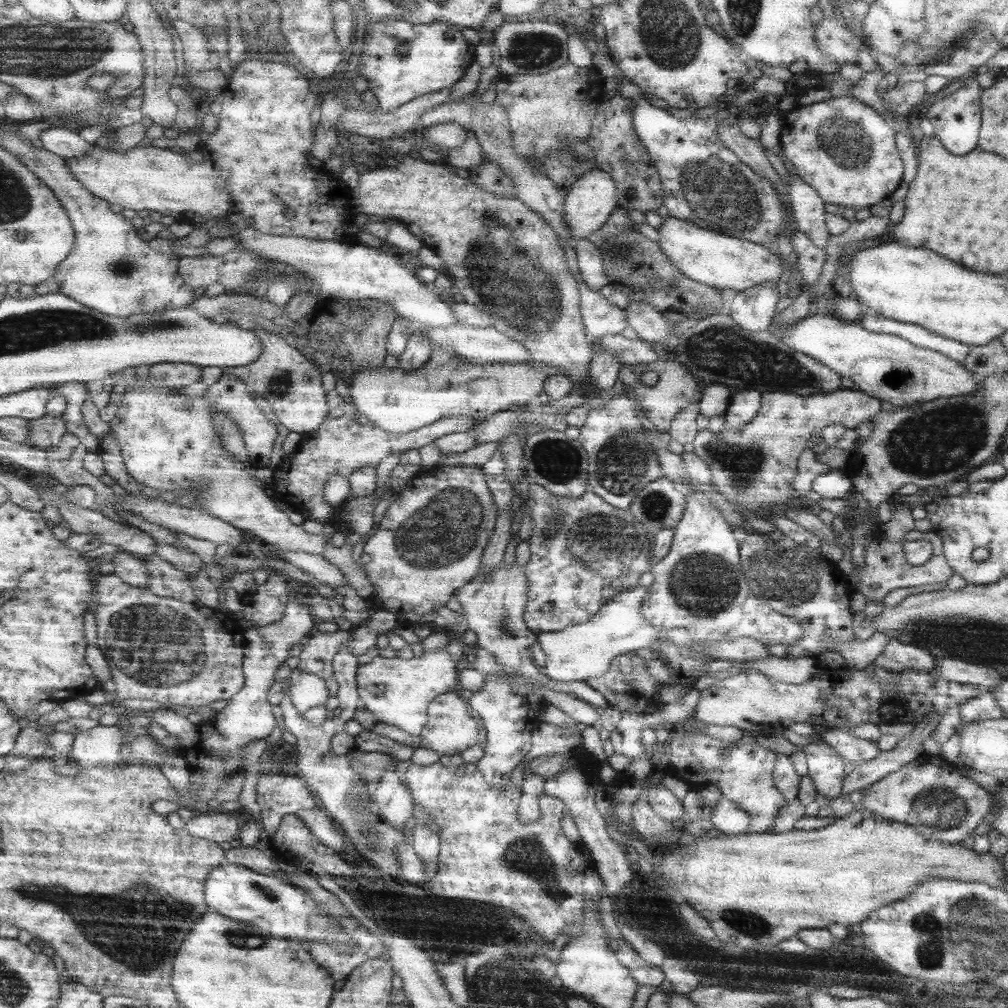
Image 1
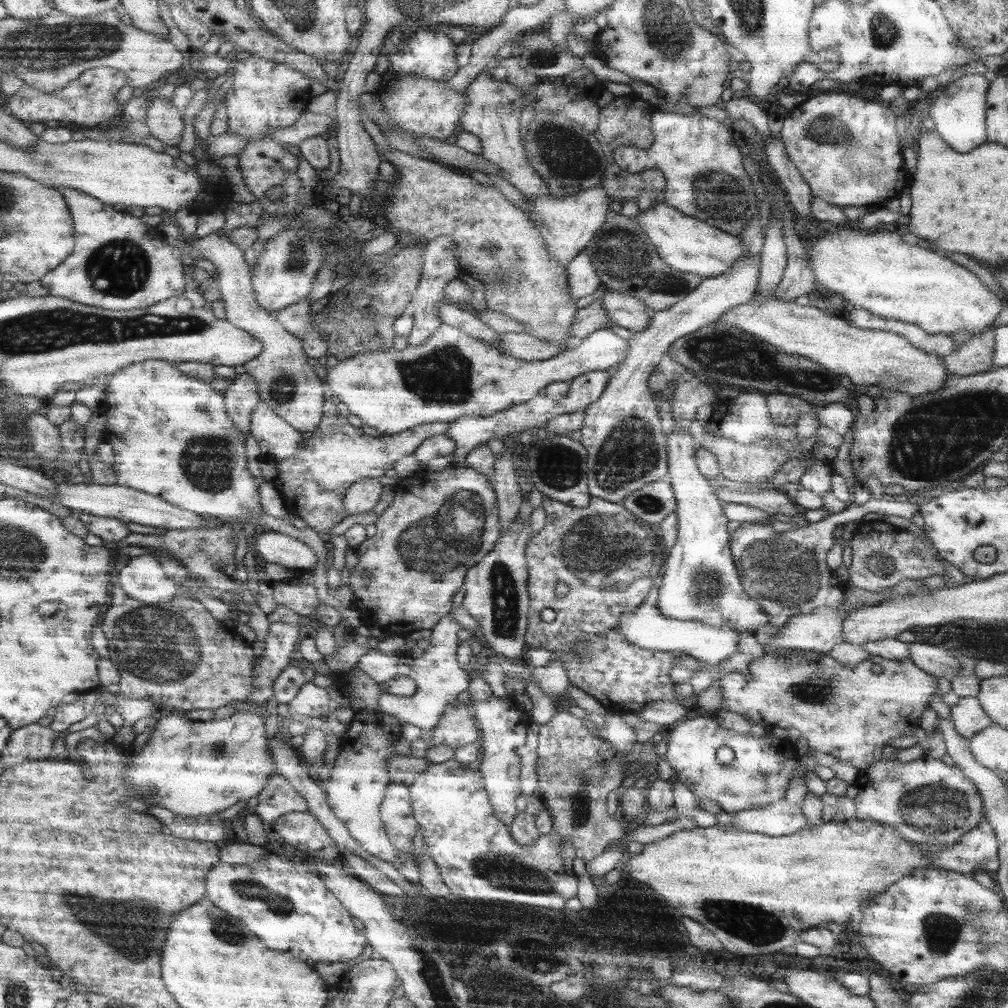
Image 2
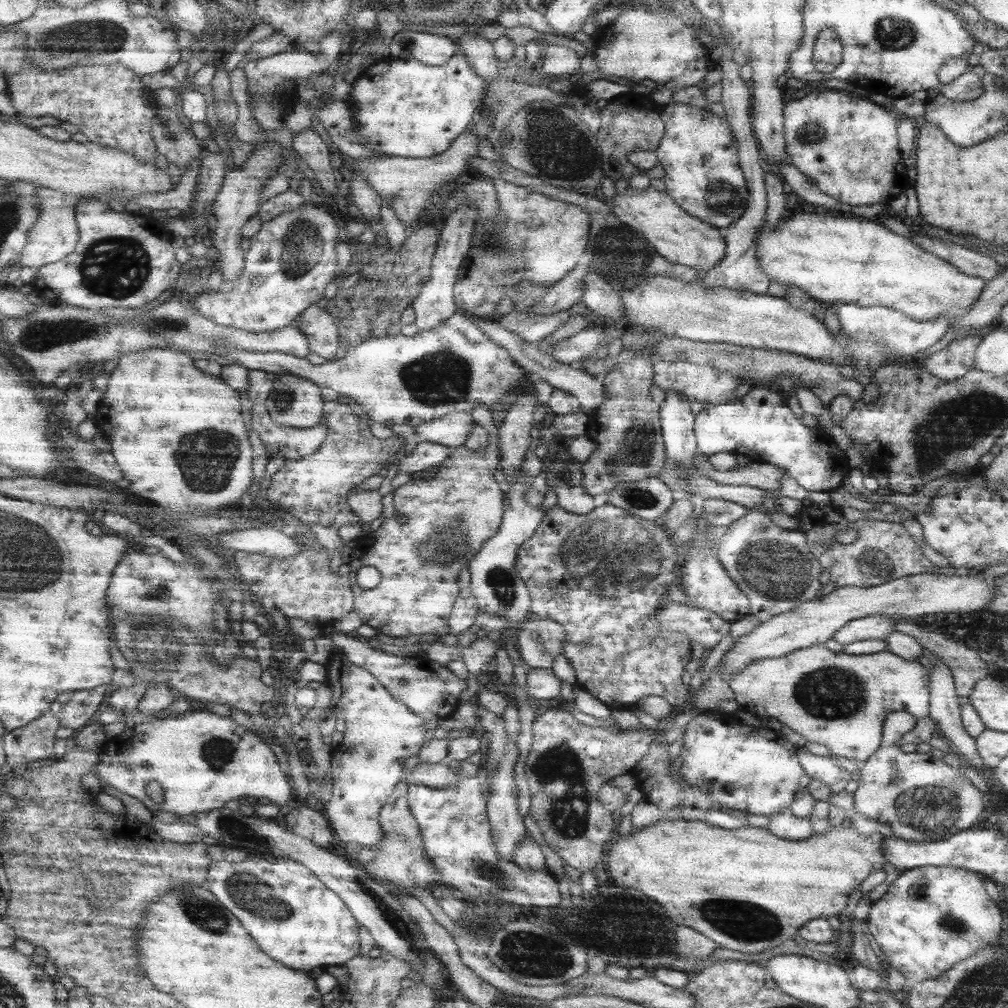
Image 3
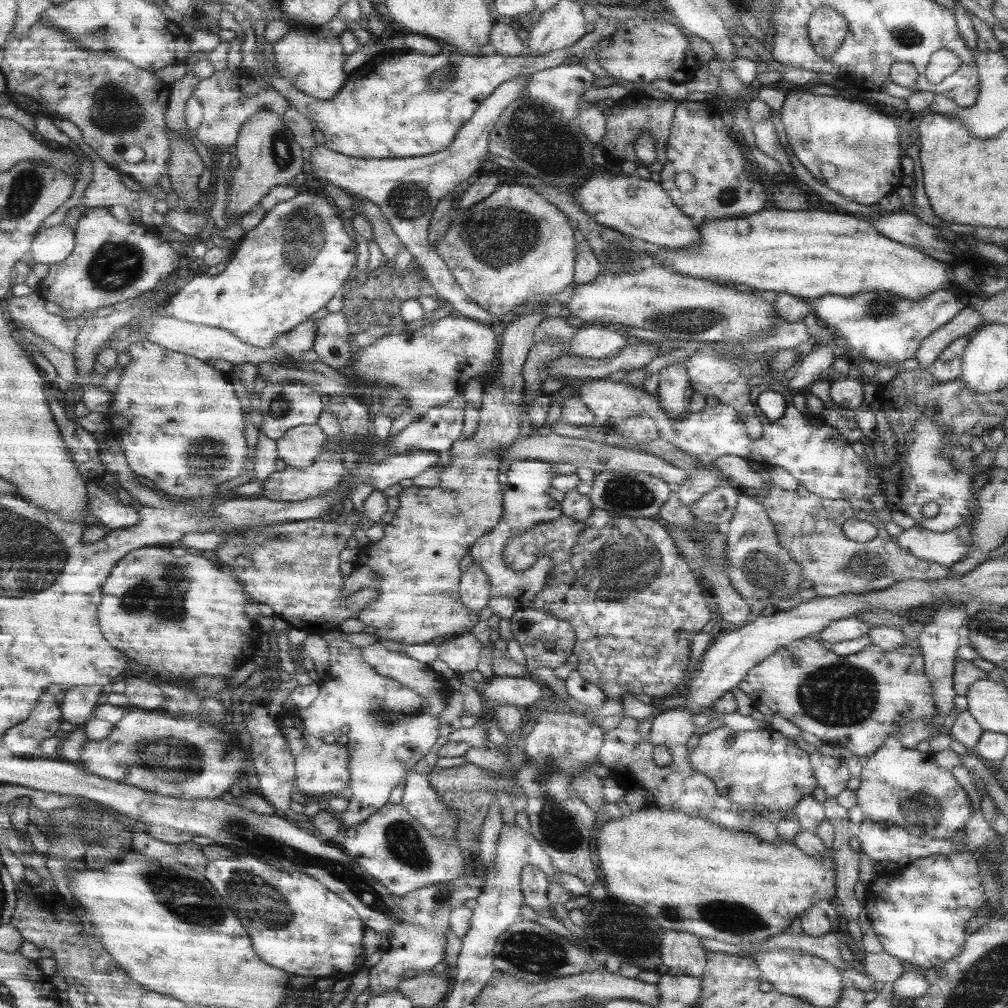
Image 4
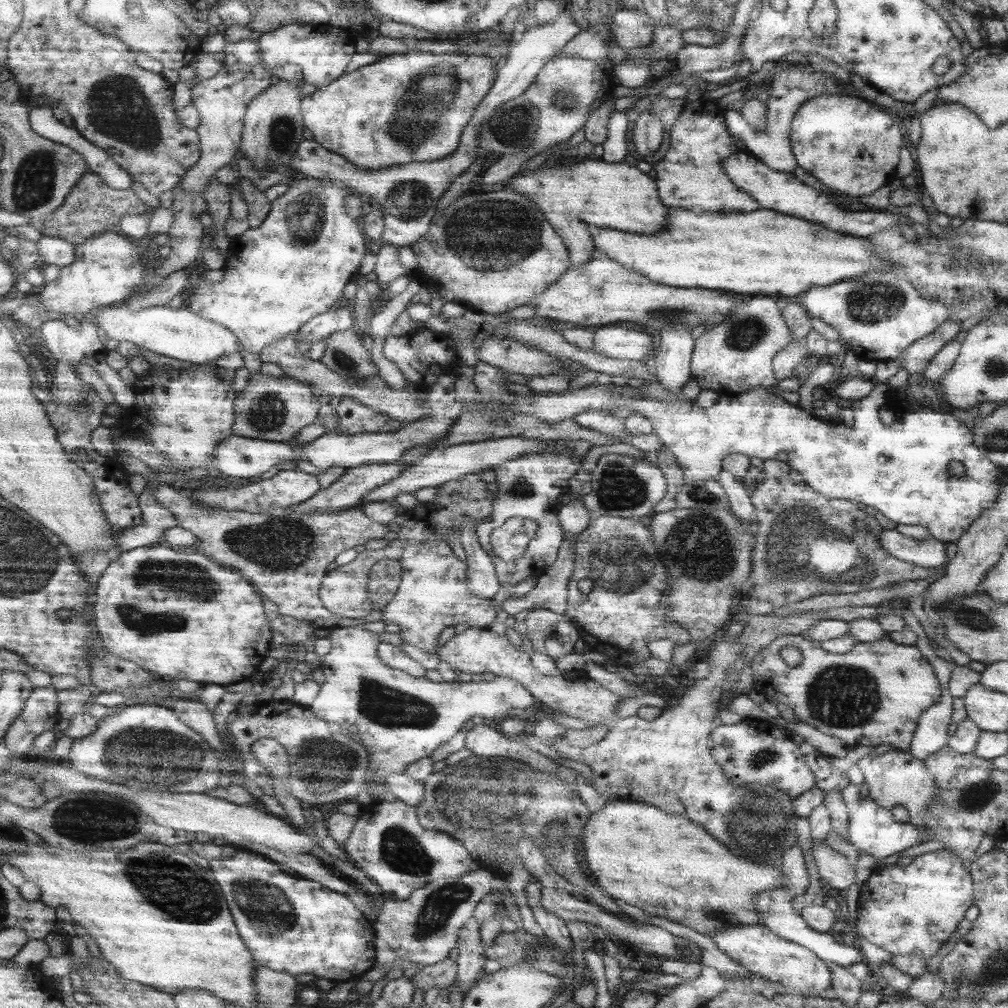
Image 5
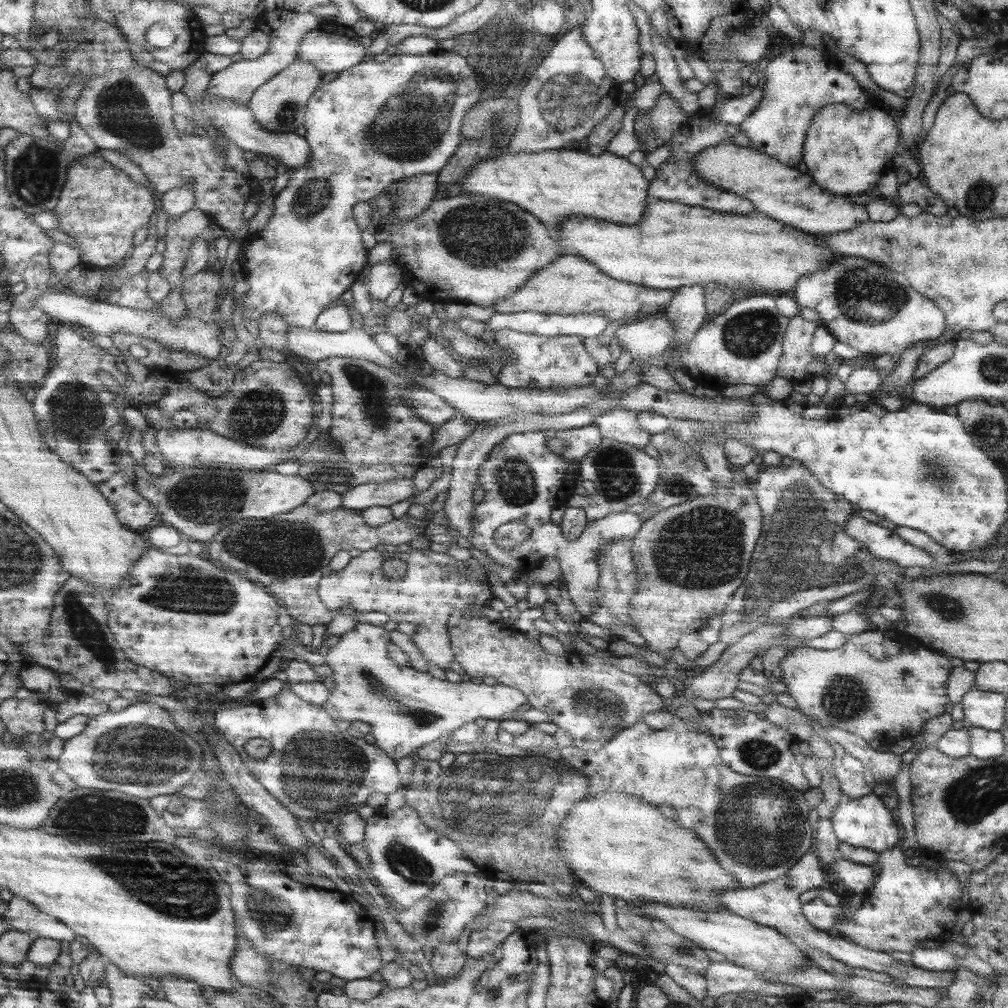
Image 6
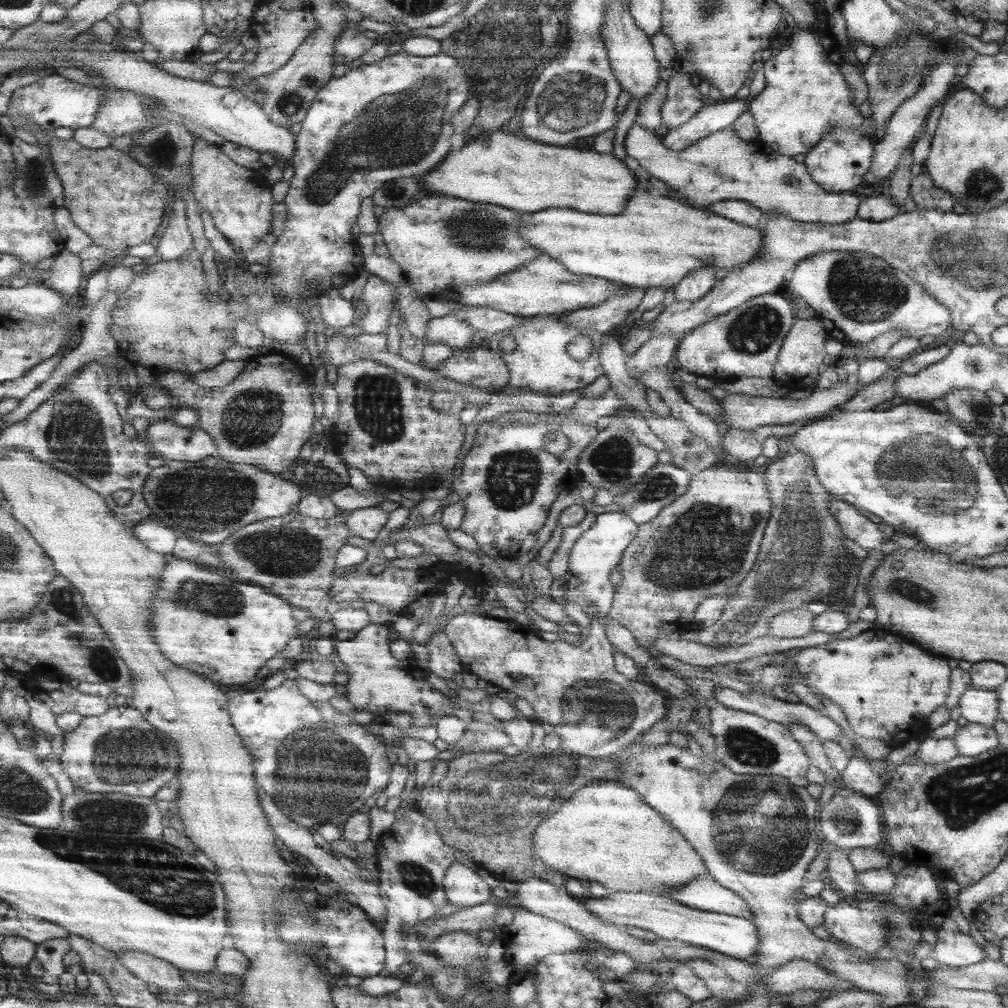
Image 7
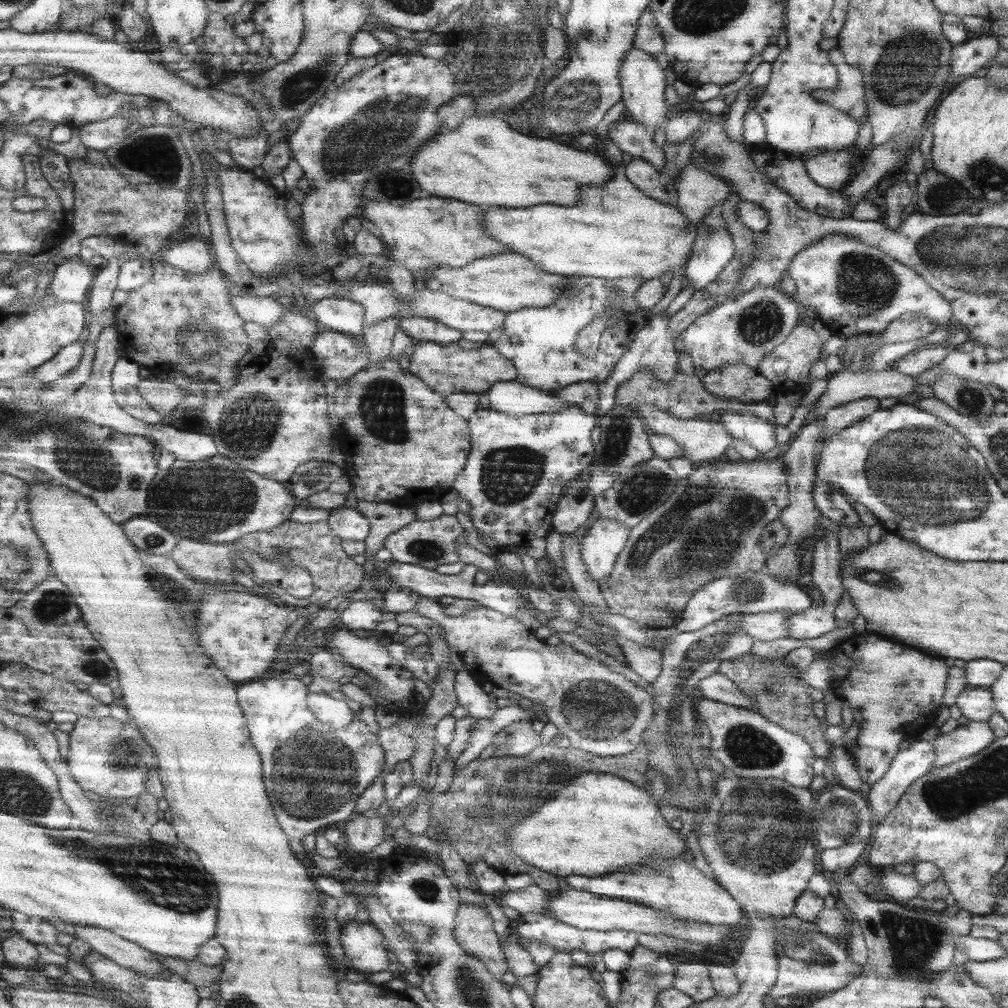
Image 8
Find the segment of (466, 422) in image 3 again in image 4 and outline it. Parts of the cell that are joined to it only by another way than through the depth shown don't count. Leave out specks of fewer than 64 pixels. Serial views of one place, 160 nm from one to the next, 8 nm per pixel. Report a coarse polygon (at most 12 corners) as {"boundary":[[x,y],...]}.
{"boundary":[[463,393],[389,437],[390,456],[449,452],[463,438]]}

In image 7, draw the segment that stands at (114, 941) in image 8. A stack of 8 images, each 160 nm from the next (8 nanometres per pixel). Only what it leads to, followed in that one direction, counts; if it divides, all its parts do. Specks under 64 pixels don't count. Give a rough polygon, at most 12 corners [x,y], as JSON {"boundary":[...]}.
{"boundary":[[136,950],[117,956],[156,990],[181,994],[191,987],[182,970]]}

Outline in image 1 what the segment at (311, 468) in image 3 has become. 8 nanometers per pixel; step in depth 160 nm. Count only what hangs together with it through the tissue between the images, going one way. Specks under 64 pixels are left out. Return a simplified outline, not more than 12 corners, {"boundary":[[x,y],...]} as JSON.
{"boundary":[[455,415],[394,433],[327,417],[274,468],[271,487],[307,520],[331,524],[334,474],[475,431]]}

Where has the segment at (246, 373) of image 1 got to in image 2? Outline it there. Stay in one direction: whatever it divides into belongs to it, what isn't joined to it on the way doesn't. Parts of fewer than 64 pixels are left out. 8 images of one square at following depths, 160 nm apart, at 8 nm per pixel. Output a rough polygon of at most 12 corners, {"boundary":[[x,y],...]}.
{"boundary":[[209,234],[182,253],[216,268],[226,319],[262,343],[244,370],[293,428],[325,415],[304,342],[258,301],[243,249]]}

